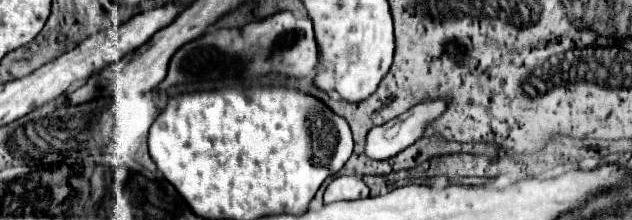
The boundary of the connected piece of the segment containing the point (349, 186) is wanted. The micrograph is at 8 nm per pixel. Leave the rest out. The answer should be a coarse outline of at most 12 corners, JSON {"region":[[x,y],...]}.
{"region":[[358,175],[336,177],[324,203],[368,197],[368,185]]}

